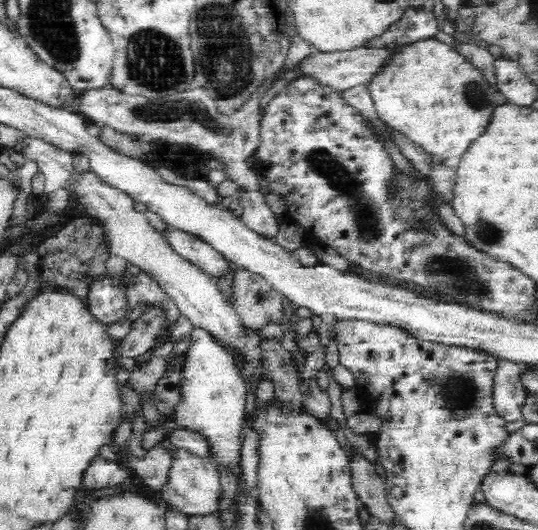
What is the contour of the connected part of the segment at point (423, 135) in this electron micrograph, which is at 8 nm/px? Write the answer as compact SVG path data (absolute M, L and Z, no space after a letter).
M436 38L423 39L413 45L403 46L395 57L368 85L379 119L389 128L405 135L432 157L442 161L467 153L473 143L490 124L496 108L496 93L474 65L465 60L456 49L441 43Z

